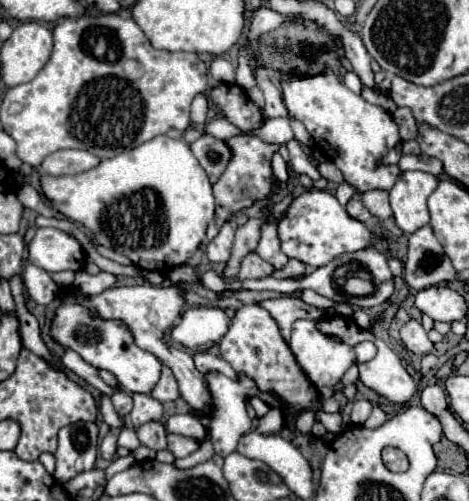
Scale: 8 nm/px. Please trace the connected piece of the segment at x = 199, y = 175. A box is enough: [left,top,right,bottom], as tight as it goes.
[39,135,215,271]

